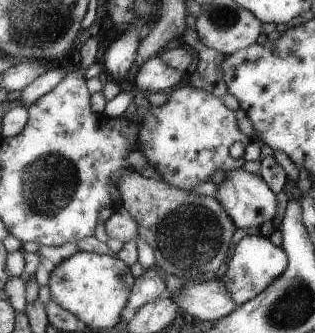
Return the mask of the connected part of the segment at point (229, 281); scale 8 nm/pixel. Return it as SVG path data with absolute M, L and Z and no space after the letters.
M262 234L247 235L234 247L233 255L229 256L228 269L221 279L229 288L233 300L237 302L237 307L253 300L265 289L270 287L274 280L279 278L286 271L286 251L283 247L274 247L272 242Z

